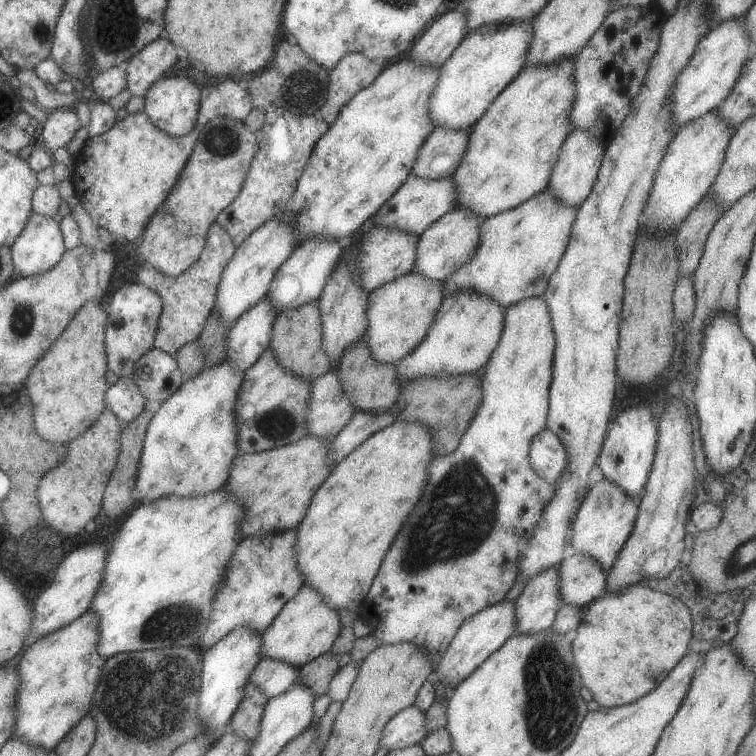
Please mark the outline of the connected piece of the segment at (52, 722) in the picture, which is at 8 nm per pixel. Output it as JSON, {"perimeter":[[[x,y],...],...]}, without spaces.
{"perimeter":[[[88,609],[80,618],[69,625],[53,630],[51,633],[34,639],[15,661],[19,668],[18,692],[15,696],[15,732],[12,737],[23,738],[35,747],[54,749],[57,744],[90,713],[93,696],[98,688],[106,658],[98,650],[99,618]]]}

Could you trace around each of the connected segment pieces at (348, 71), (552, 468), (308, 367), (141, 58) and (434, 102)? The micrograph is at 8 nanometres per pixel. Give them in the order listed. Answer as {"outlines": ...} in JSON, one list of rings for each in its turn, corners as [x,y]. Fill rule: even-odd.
{"outlines":[[[[362,53],[345,54],[329,71],[329,87],[318,118],[332,126],[343,106],[363,88],[370,86],[384,70],[382,62],[369,59]]],[[[546,428],[531,442],[529,459],[538,476],[555,484],[566,472],[567,452],[563,442],[555,432]]],[[[318,300],[301,304],[299,307],[282,309],[274,321],[270,348],[284,368],[302,378],[315,379],[338,368],[337,364],[331,361],[323,345],[323,328]]],[[[159,38],[138,51],[123,66],[126,71],[127,88],[133,96],[146,96],[147,90],[163,76],[166,76],[178,56],[170,40]]],[[[533,20],[482,25],[470,31],[441,66],[441,75],[430,97],[429,113],[437,127],[468,129],[482,118],[493,100],[521,73],[527,64]]]]}

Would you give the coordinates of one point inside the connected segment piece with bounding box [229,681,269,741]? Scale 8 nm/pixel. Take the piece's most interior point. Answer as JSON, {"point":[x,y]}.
{"point":[246,722]}

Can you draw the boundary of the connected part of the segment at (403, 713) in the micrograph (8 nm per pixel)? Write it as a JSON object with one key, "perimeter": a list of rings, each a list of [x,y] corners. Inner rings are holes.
{"perimeter":[[[415,704],[401,710],[396,716],[393,716],[383,730],[381,740],[381,748],[388,748],[388,753],[396,749],[403,749],[407,746],[422,742],[427,735],[426,715],[422,709],[419,709]]]}

